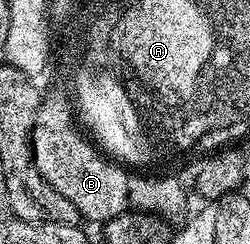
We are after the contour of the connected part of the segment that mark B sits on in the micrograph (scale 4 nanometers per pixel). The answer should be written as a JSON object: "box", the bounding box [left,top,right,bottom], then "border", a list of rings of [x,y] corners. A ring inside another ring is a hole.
{"box":[30,93,131,223],"border":[[[50,93],[41,98],[36,111],[36,123],[30,136],[30,142],[34,148],[34,162],[40,171],[40,175],[51,187],[72,207],[76,207],[79,218],[97,223],[105,223],[113,217],[119,217],[120,214],[127,212],[130,205],[130,192],[128,183],[131,174],[118,161],[111,159],[95,144],[93,140],[76,124],[75,110],[72,108],[72,101],[69,96],[62,93]]]}

